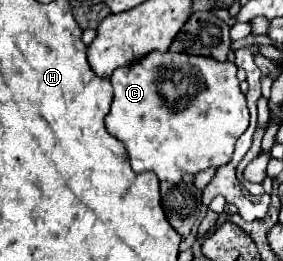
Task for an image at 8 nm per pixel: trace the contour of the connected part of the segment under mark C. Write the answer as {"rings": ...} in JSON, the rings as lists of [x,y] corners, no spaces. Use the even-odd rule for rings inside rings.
{"rings":[[[152,51],[150,55],[146,55],[144,59],[130,63],[130,65],[122,65],[118,67],[112,77],[112,87],[114,87],[114,99],[112,99],[112,107],[108,111],[108,115],[104,117],[106,121],[106,129],[124,143],[128,155],[130,155],[130,165],[136,173],[156,173],[160,181],[168,181],[168,183],[180,183],[182,177],[186,173],[200,173],[208,167],[220,167],[226,165],[232,159],[234,153],[234,145],[238,141],[238,137],[246,131],[248,127],[248,107],[246,107],[246,95],[240,91],[240,83],[236,77],[236,65],[230,61],[216,61],[216,59],[208,59],[202,55],[186,55],[186,53],[174,53],[174,51]],[[162,61],[172,61],[172,69],[186,69],[186,67],[194,67],[196,69],[196,77],[204,83],[204,89],[198,91],[188,105],[178,111],[178,109],[170,109],[164,101],[164,97],[158,91],[158,83],[160,83],[160,71],[162,71]]]}

